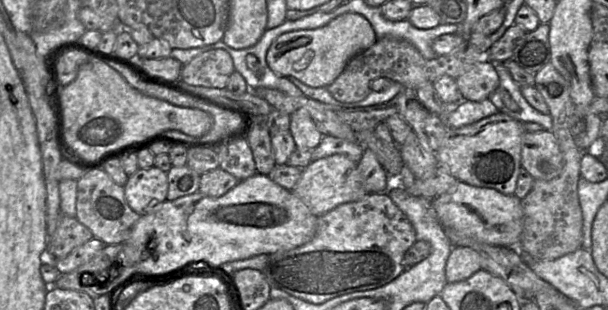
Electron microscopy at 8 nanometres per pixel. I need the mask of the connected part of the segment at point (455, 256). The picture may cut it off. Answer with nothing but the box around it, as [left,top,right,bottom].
[446,247,482,281]

